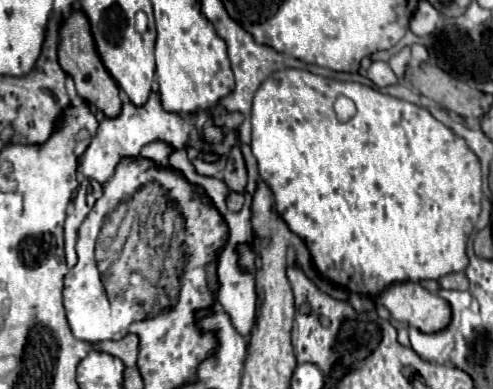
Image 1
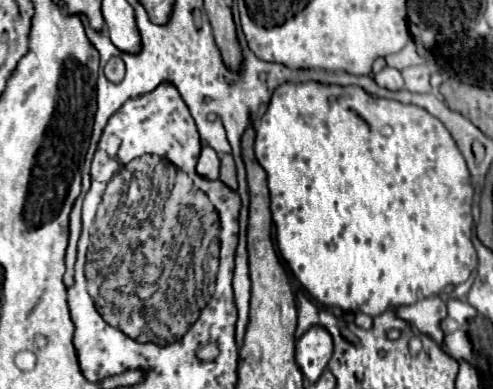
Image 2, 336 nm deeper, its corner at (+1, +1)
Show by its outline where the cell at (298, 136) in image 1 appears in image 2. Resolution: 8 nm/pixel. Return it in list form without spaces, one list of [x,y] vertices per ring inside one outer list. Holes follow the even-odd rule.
[[[318,81],[306,83],[282,83],[274,89],[268,111],[260,119],[260,129],[256,131],[256,159],[268,173],[268,189],[272,197],[272,217],[276,225],[276,241],[280,255],[302,283],[309,295],[324,307],[340,307],[362,311],[366,315],[380,315],[388,307],[410,305],[420,297],[432,297],[442,293],[446,285],[464,283],[470,273],[476,269],[476,251],[470,241],[472,237],[472,195],[474,189],[470,185],[470,173],[466,161],[452,139],[450,131],[428,111],[416,105],[404,105],[394,99],[382,99],[368,95],[362,87],[340,87],[340,85],[324,85]],[[348,93],[348,97],[340,97],[336,103],[328,103],[328,95]]]

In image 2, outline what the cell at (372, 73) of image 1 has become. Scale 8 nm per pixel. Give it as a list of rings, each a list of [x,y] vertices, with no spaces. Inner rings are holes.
[[[384,67],[380,73],[374,75],[374,79],[376,79],[376,83],[380,87],[386,87],[390,91],[398,91],[398,89],[404,87],[404,81],[402,81],[400,71],[398,69],[392,69],[392,67]]]

